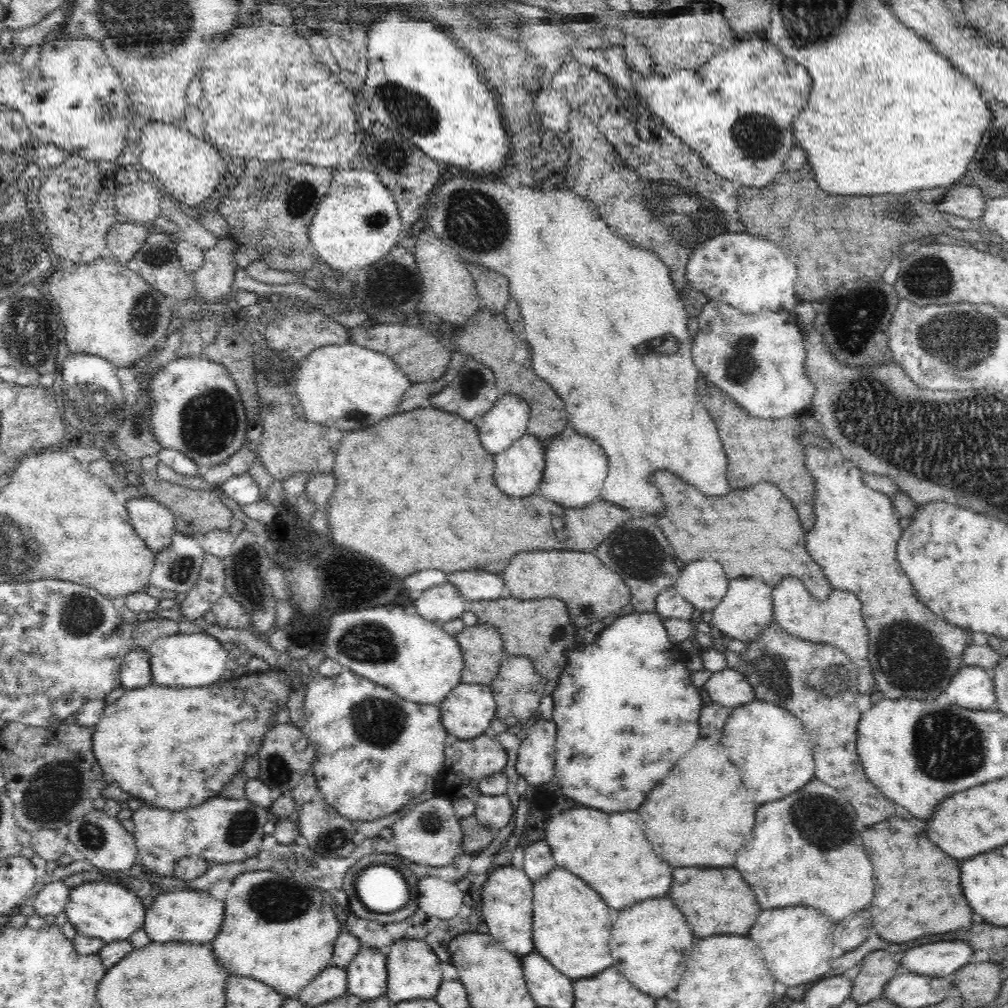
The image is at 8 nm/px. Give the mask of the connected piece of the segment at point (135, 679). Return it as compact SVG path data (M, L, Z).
M132 645L126 653L119 673L119 685L128 690L138 689L152 683L150 655L145 649Z

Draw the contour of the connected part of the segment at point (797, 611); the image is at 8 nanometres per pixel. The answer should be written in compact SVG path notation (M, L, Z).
M784 576L772 590L773 620L786 632L798 638L817 643L830 644L840 649L858 668L856 687L860 693L876 692L876 682L872 678L868 654L868 629L861 613L860 600L852 593L833 588L830 598L824 601L812 597L804 583L796 577Z

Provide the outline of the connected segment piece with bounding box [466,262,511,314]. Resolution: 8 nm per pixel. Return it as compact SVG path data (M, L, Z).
M466 263L470 274L476 281L477 293L482 307L494 314L503 314L510 300L509 280L499 272L494 272L481 264Z

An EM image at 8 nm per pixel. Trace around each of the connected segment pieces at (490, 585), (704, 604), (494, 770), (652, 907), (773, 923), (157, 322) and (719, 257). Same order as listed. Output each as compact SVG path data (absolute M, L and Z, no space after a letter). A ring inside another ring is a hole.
M453 572L447 581L454 584L467 603L497 600L507 594L503 577L492 572Z
M698 560L686 563L675 580L676 591L698 613L711 611L726 596L729 577L725 570L714 560Z
M482 734L476 735L473 739L457 738L455 743L446 747L445 761L435 782L437 795L448 798L452 796L469 797L474 801L477 796L480 796L480 781L487 776L503 773L506 760L508 760L506 749L493 737Z
M670 898L644 900L620 910L610 938L614 966L620 970L640 992L646 992L656 998L666 996L668 990L674 990L684 972L684 956L692 950L694 936L692 928L674 906Z
M790 906L786 910L764 910L758 924L752 928L750 938L760 944L774 978L789 987L814 981L830 970L832 948L835 946L830 930L832 922L816 908ZM770 942L782 946L768 946Z
M106 253L91 263L60 263L46 278L50 294L60 308L70 352L102 356L114 362L116 368L128 368L150 350L160 347L175 324L167 296L150 286L138 273L128 269L112 254Z
M727 230L703 243L698 243L686 263L685 280L694 290L698 290L709 299L722 300L746 314L758 314L763 311L792 312L800 301L794 290L796 278L797 266L778 246L768 239L752 236L748 232L734 233Z

